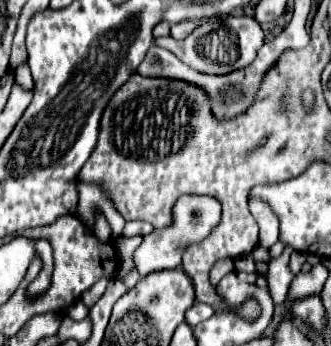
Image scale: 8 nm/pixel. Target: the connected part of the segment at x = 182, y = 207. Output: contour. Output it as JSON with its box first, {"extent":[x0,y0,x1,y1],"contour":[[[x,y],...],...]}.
{"extent":[134,194,220,276],"contour":[[[204,194],[180,196],[172,208],[172,224],[146,234],[142,244],[135,251],[134,261],[140,276],[146,276],[148,272],[154,272],[154,270],[178,268],[186,248],[190,244],[202,242],[218,226],[218,222],[220,222],[220,202],[216,198],[204,196]]]}

